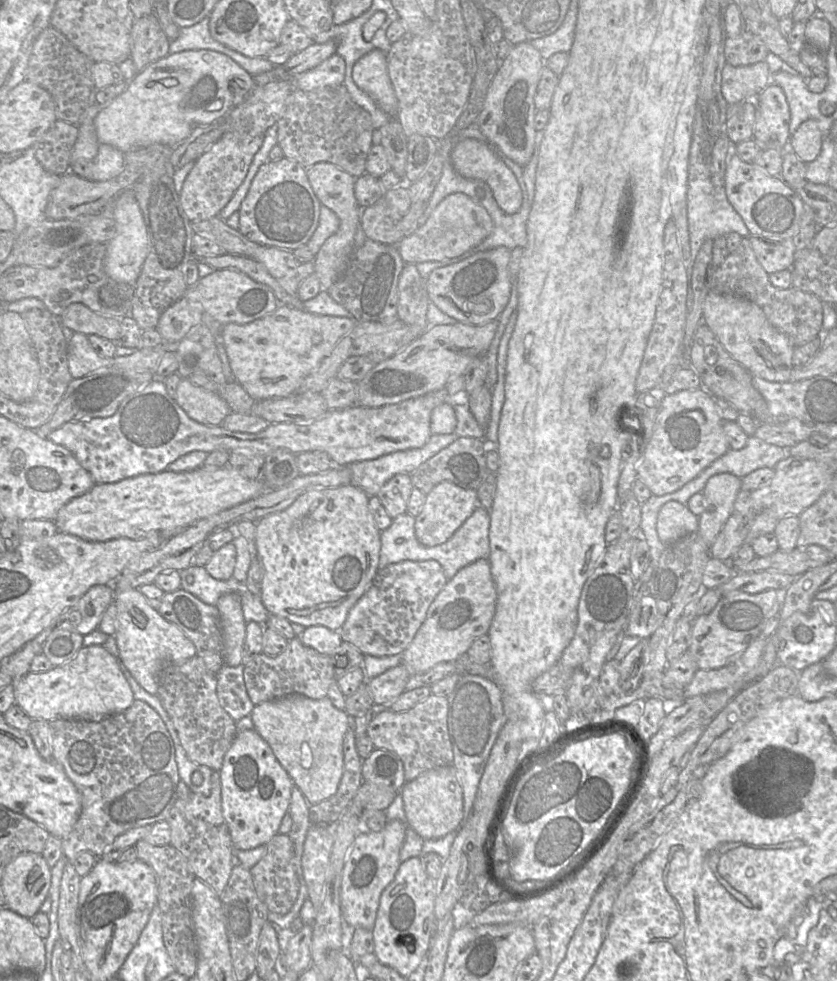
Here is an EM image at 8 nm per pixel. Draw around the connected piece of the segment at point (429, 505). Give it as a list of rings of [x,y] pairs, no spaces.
[[[442,481],[426,494],[422,510],[415,517],[417,540],[427,547],[446,542],[478,506],[480,503],[475,489],[464,489],[451,482]]]

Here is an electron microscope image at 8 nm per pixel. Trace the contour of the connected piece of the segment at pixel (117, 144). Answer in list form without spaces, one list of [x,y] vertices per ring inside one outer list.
[[[188,50],[168,54],[137,72],[128,83],[126,91],[98,112],[94,119],[98,141],[100,144],[109,144],[124,154],[152,144],[175,147],[186,140],[196,128],[210,125],[237,106],[234,93],[230,89],[232,81],[241,89],[249,90],[249,95],[254,89],[253,76],[222,53],[212,50]]]

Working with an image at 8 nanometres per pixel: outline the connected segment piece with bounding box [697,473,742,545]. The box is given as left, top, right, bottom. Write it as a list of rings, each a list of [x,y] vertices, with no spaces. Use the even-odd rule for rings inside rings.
[[[730,473],[711,476],[702,494],[706,501],[704,512],[698,516],[698,533],[711,545],[730,517],[736,496],[742,488],[741,478]]]

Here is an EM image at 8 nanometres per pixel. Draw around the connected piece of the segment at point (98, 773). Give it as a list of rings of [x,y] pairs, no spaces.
[[[134,699],[125,711],[99,721],[58,718],[49,721],[51,729],[51,760],[62,767],[81,796],[81,812],[72,830],[62,840],[62,851],[73,864],[78,854],[88,851],[97,858],[120,834],[166,821],[177,801],[180,782],[171,736],[157,712],[147,703]]]

